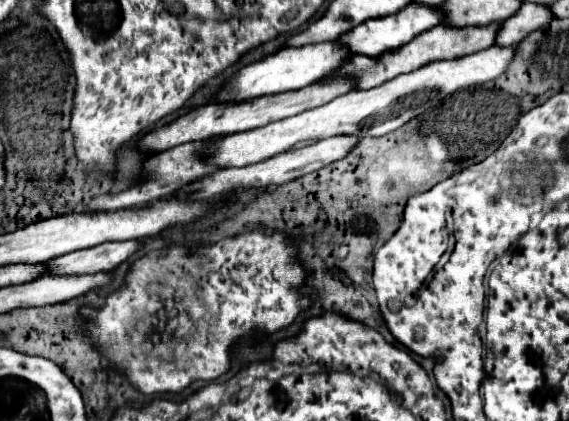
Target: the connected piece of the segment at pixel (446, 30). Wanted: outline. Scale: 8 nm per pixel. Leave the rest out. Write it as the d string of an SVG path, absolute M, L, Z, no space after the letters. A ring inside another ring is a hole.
M492 23L488 27L466 27L466 29L436 25L428 31L422 31L420 35L416 35L416 39L412 39L404 47L398 47L396 51L386 51L384 55L378 55L378 57L356 55L356 59L352 59L352 63L348 63L348 67L344 67L344 71L336 71L336 75L348 75L348 71L360 71L360 87L356 87L356 89L372 89L376 85L382 85L386 81L394 79L396 75L416 71L432 61L458 59L464 55L472 55L484 47L492 47L498 29L500 29L500 23Z

